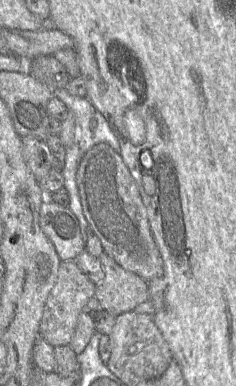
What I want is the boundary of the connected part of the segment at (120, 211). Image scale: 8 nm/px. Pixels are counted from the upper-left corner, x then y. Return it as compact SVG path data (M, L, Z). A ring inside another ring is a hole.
M106 143L95 144L84 154L78 165L76 183L84 217L90 229L99 238L103 251L123 269L146 281L163 276L163 260L150 230L147 209L121 155Z

